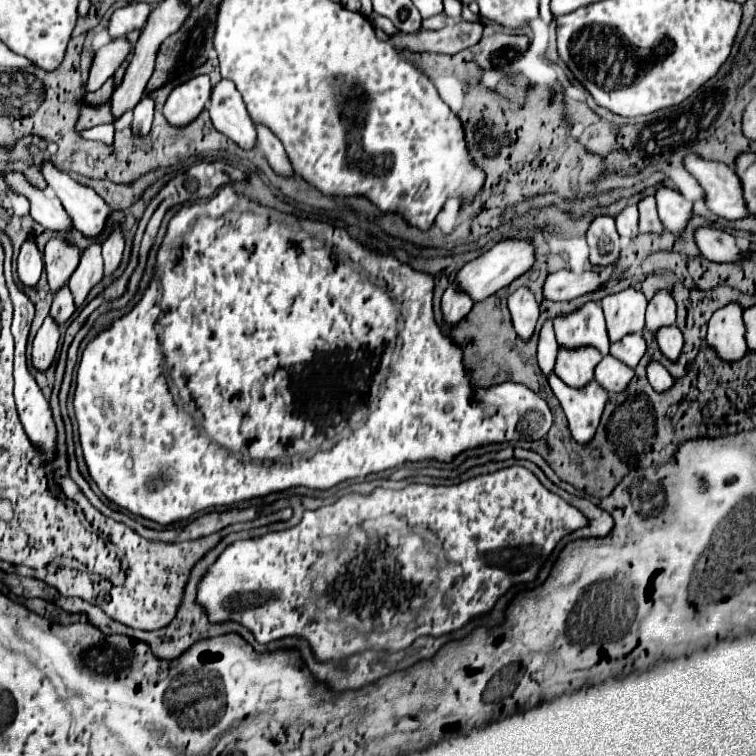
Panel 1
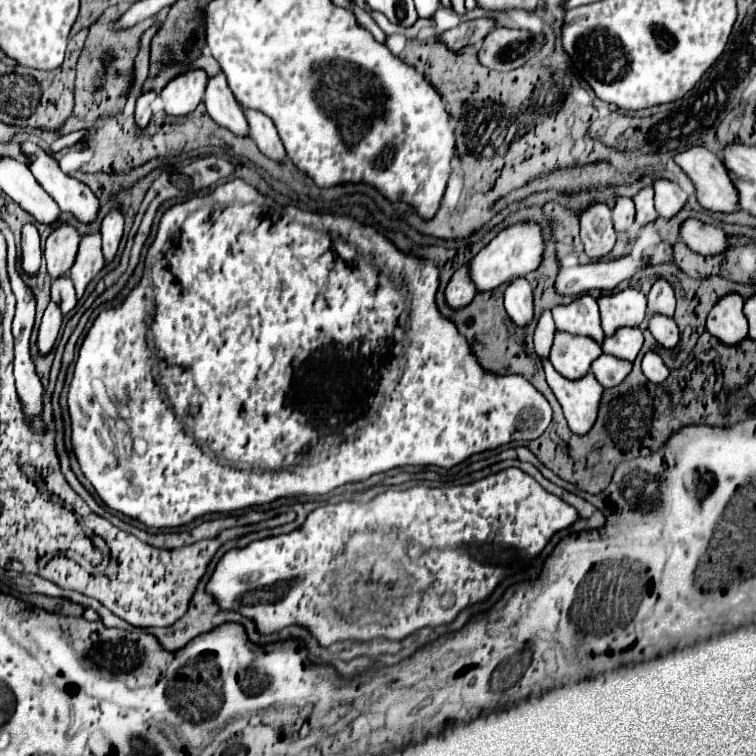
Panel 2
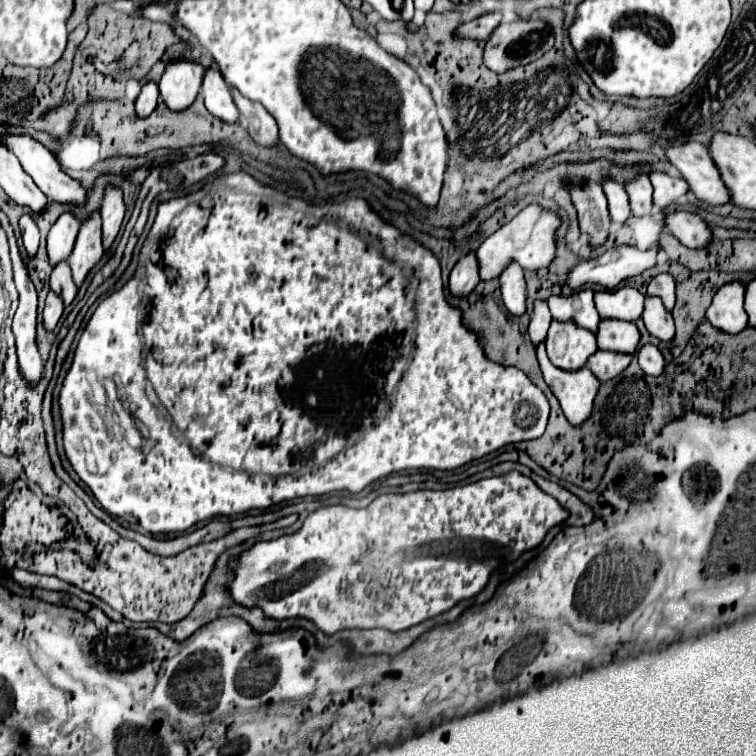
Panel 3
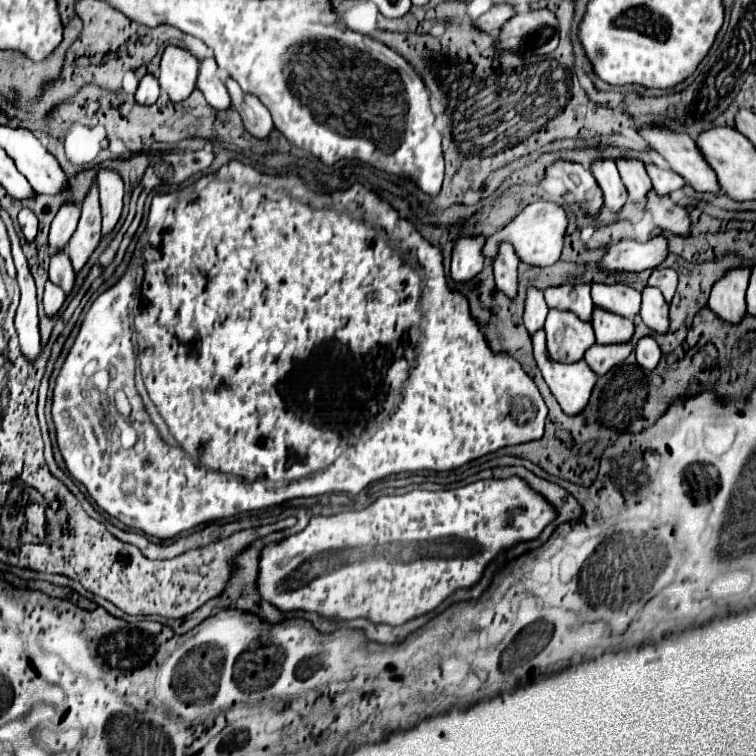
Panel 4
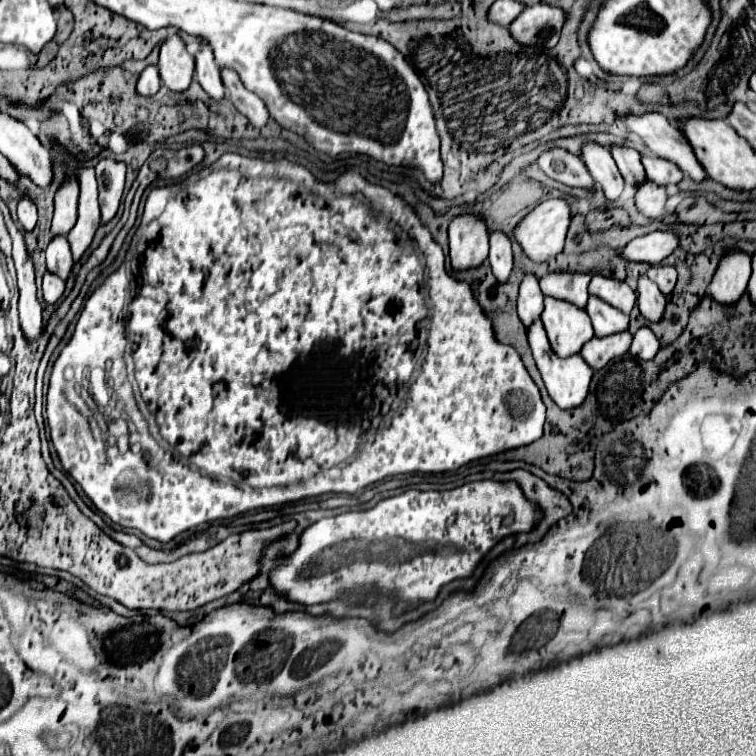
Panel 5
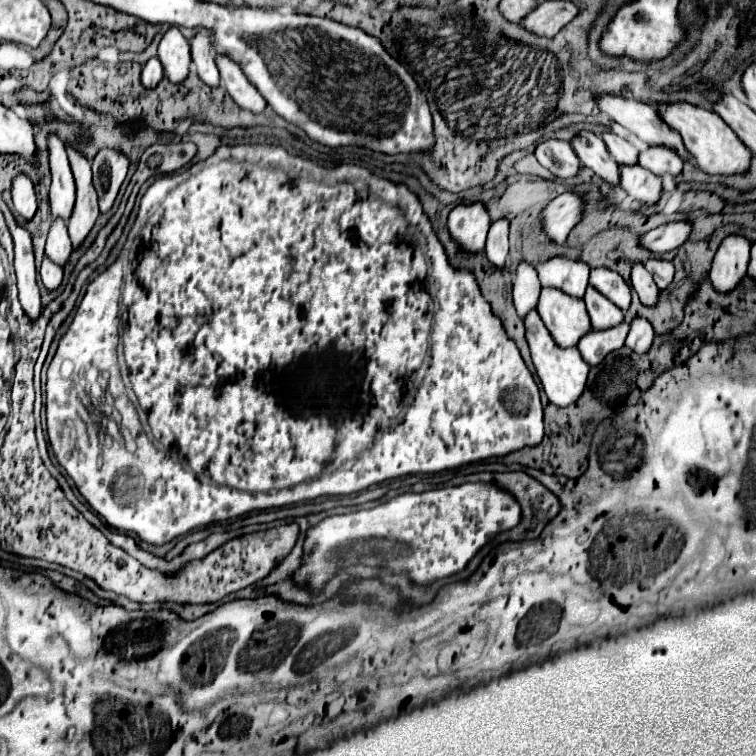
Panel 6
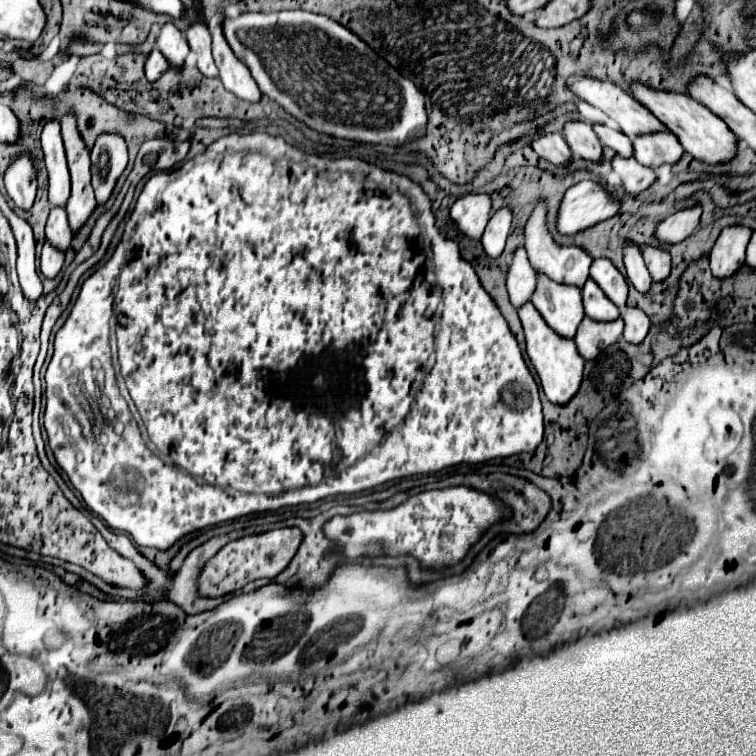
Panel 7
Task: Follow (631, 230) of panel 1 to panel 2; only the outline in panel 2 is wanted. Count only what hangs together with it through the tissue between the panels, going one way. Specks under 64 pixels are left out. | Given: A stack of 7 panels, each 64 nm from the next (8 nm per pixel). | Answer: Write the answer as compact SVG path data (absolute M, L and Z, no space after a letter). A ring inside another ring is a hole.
M616 196L616 204L612 208L612 220L618 232L626 232L634 222L634 202L626 196Z

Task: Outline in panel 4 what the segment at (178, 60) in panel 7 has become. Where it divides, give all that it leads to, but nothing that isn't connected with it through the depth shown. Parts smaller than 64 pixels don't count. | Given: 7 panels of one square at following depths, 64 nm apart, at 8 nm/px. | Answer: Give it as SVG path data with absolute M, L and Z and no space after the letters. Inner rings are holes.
M168 44L162 52L158 80L160 88L170 96L172 102L180 102L190 96L196 88L200 62L184 48L176 44Z

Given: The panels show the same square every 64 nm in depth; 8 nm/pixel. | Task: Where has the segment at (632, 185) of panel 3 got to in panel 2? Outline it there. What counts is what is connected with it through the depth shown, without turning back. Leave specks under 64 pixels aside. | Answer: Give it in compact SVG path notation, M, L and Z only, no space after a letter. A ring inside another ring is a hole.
M644 186L638 190L638 194L632 198L636 206L636 222L654 222L656 210L654 210L654 190L652 186Z

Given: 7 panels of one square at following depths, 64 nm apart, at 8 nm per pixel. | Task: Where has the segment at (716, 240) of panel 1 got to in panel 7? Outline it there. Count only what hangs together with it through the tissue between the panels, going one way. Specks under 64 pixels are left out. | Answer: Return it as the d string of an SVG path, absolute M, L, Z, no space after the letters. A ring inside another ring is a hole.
M614 156L610 164L612 164L612 170L620 176L622 186L626 188L628 194L642 194L656 178L650 168L644 168L634 158Z

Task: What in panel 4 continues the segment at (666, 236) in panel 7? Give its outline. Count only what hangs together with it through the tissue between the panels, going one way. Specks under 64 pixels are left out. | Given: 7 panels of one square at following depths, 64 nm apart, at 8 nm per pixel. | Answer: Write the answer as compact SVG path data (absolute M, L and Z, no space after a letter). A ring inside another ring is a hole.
M654 236L648 242L620 240L610 246L606 256L598 262L598 268L608 272L640 272L656 268L668 256L668 240Z

